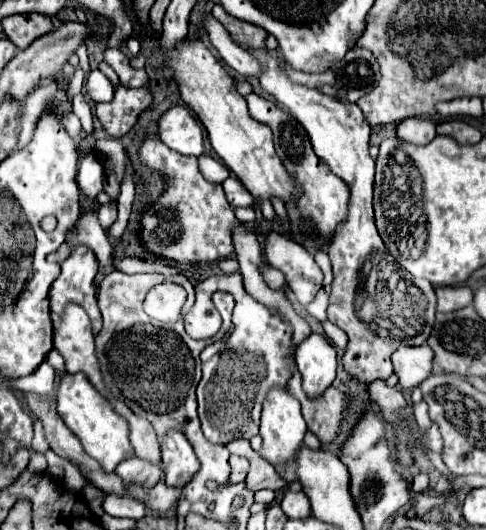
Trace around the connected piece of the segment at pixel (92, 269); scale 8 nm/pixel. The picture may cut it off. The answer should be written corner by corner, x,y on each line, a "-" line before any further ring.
74,227
66,233
66,243
72,247
72,251
70,251
70,257
62,263
62,273
58,275
58,279
50,287
50,309
54,313
62,313
68,303
78,303
86,309
86,313
92,321
94,333
98,333
102,329
102,317
100,317
100,311
96,305
96,289
94,289
94,277
98,273
98,261
96,261
96,255
92,253
92,249
88,245
74,243
74,233
76,233

